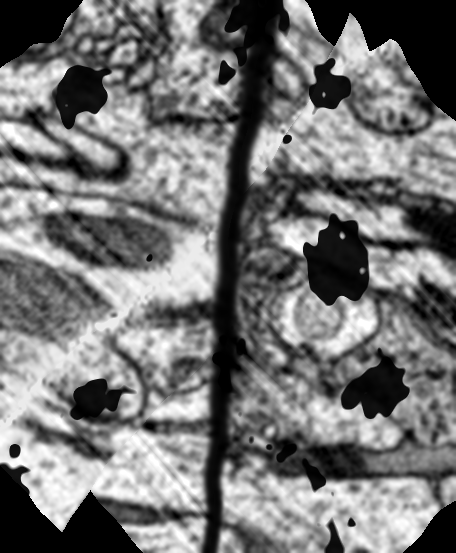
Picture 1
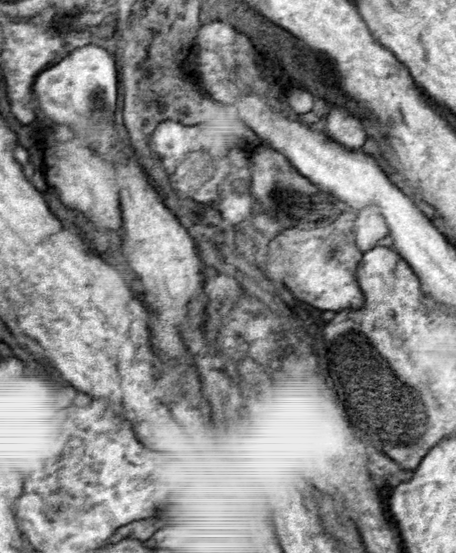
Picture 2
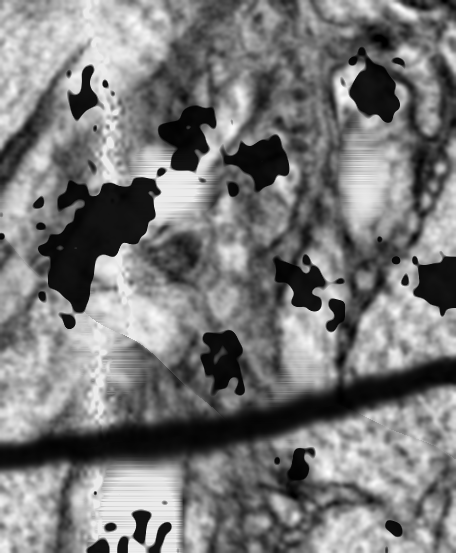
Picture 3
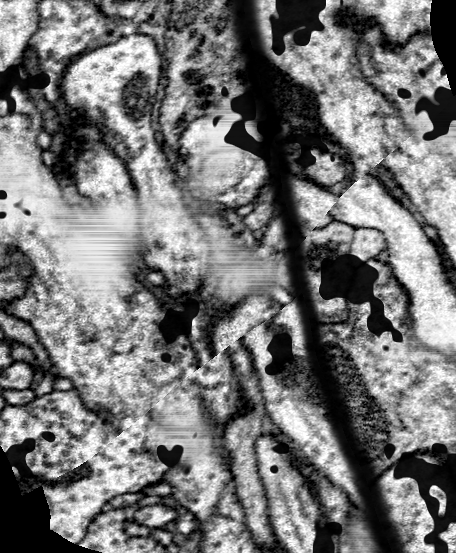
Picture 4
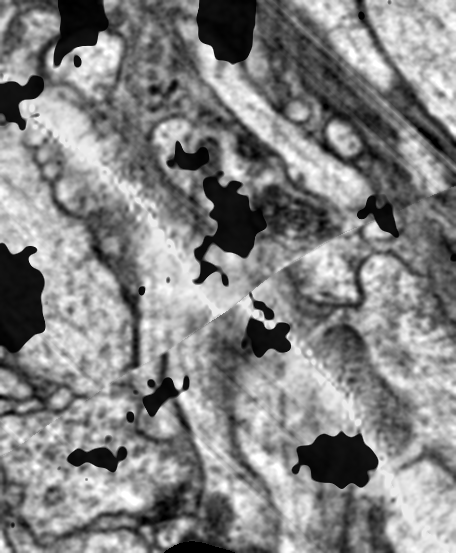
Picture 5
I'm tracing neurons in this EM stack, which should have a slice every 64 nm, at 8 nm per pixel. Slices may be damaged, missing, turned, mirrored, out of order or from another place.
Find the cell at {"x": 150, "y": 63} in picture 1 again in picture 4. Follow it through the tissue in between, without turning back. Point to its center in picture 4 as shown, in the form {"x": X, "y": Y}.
{"x": 162, "y": 489}

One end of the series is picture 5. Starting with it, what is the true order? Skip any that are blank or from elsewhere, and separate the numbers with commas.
5, 3, 2, 4, 1

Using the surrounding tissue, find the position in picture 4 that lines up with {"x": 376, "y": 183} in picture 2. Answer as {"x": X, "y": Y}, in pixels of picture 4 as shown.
{"x": 379, "y": 198}

